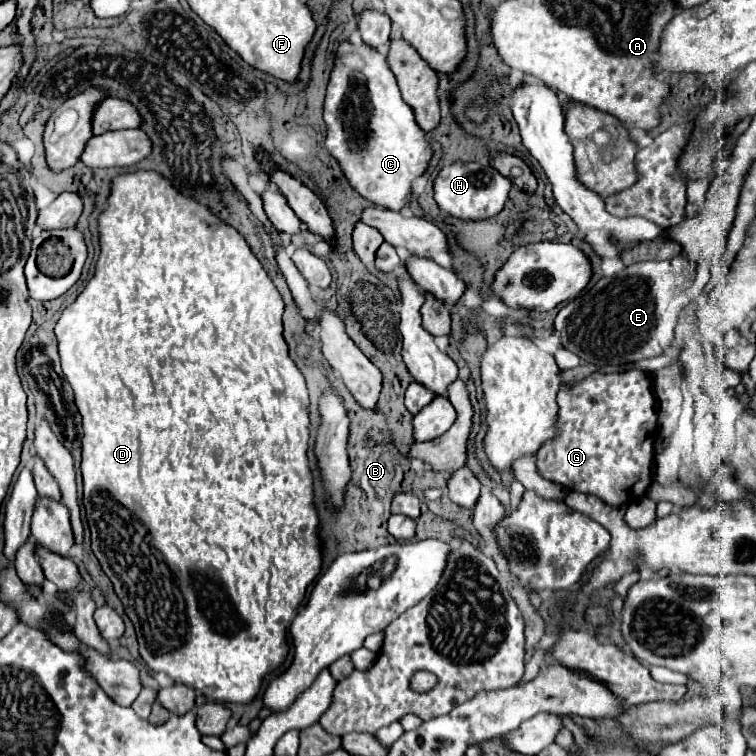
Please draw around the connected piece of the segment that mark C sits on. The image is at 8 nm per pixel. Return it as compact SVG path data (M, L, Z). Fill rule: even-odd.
M365 11L359 17L359 33L365 45L353 47L347 41L337 51L325 99L325 147L339 161L345 179L361 197L385 209L401 211L409 205L413 181L427 171L433 147L415 123L411 107L403 101L385 57L375 51L389 43L391 21L379 11Z

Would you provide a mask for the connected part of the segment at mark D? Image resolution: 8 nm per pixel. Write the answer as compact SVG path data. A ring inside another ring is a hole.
M147 171L129 173L129 175L121 175L121 177L117 177L113 181L113 185L111 185L111 197L109 197L109 207L99 217L99 231L101 231L101 255L99 255L99 261L97 261L97 267L95 267L95 275L87 283L85 291L63 311L61 319L55 325L55 335L59 339L61 367L63 367L63 373L65 373L67 381L71 383L71 387L75 391L75 403L77 403L77 409L79 409L79 413L83 417L83 439L81 439L81 443L83 443L83 461L81 461L81 475L83 475L83 493L85 493L87 521L89 521L89 529L91 529L91 547L93 547L95 557L101 563L101 569L111 579L111 583L115 587L115 593L117 593L117 597L121 599L121 603L125 607L125 615L135 625L137 639L139 639L139 655L141 655L141 659L155 673L163 671L175 683L189 685L189 687L201 691L211 701L247 705L247 703L251 703L259 695L259 691L263 687L263 679L271 671L279 669L285 663L287 653L289 653L287 629L289 629L291 621L295 619L295 615L299 613L299 607L305 603L305 591L307 591L307 587L321 573L321 565L323 565L323 543L319 539L319 525L321 525L321 521L319 521L319 515L317 515L317 509L315 509L315 483L313 483L311 463L309 463L309 457L307 457L307 451L309 451L309 427L311 427L309 395L307 395L305 377L299 371L299 367L295 365L295 361L289 357L289 347L287 347L287 343L283 339L283 321L281 321L281 317L283 317L283 307L285 305L283 305L283 299L281 299L277 287L267 277L263 265L255 259L255 255L251 255L251 249L247 247L245 239L233 227L227 227L227 225L219 223L219 219L215 219L215 215L211 215L207 211L207 207L203 207L203 205L195 203L193 199L187 199L179 191L175 191L171 187L171 183L167 183L167 179L163 179L155 171L153 173L147 173Z

